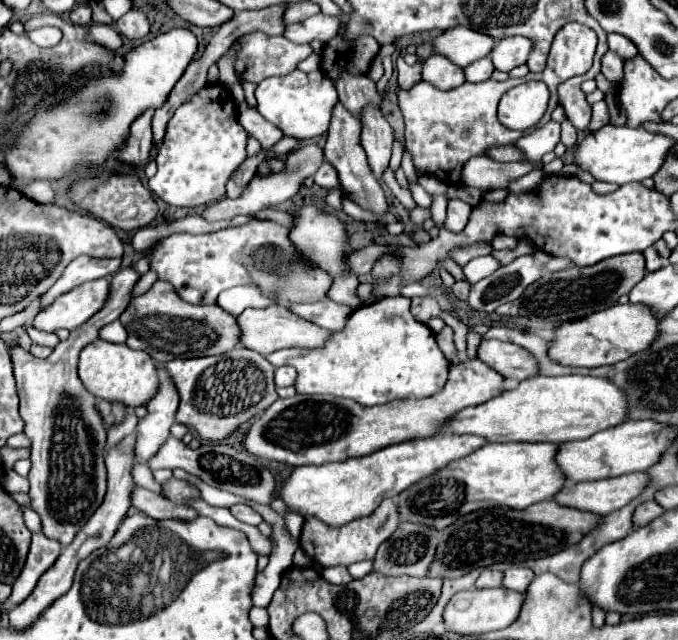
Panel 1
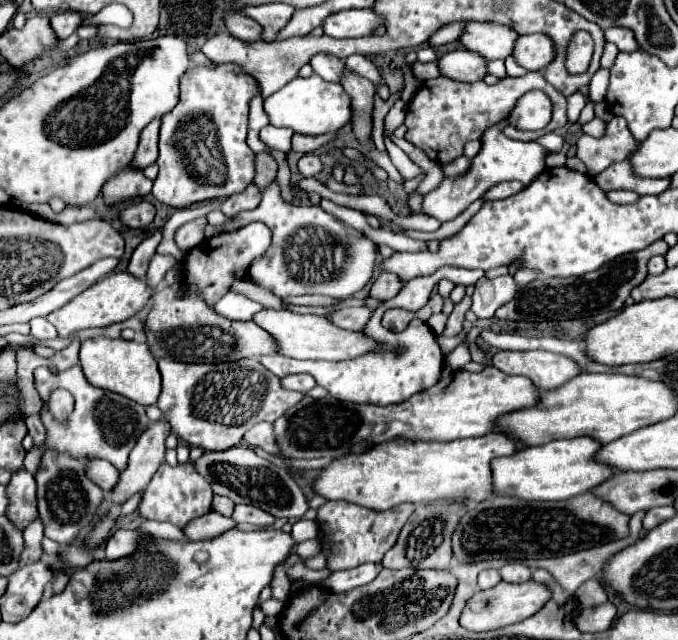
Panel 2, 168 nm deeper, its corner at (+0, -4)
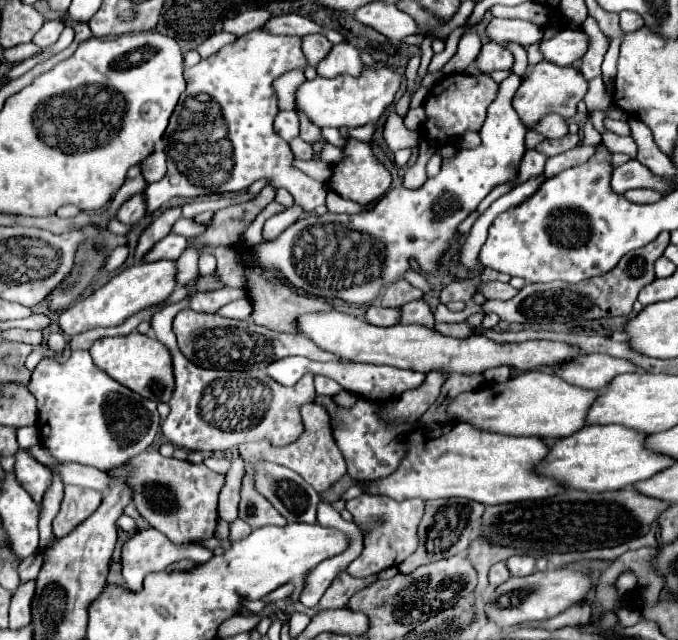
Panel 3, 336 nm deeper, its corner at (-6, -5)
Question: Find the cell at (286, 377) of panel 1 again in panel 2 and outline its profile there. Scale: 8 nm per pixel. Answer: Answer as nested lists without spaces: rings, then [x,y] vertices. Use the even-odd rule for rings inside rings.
[[[288,375],[288,377],[280,379],[280,385],[284,389],[290,389],[290,391],[308,393],[316,385],[316,381],[312,379],[312,375]]]

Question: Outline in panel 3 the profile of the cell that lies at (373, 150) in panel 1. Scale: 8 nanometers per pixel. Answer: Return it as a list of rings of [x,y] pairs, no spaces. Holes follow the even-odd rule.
[[[346,42],[332,46],[326,60],[322,60],[322,64],[316,66],[318,76],[324,76],[324,78],[334,78],[338,74],[358,76],[362,72],[362,68],[364,68],[364,64],[360,62],[360,52]]]

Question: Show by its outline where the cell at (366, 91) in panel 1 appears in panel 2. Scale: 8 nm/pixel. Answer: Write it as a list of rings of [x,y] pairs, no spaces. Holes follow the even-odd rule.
[[[314,55],[310,59],[310,65],[314,69],[316,75],[320,75],[324,81],[330,81],[330,83],[340,83],[340,79],[344,77],[344,71],[346,71],[346,65],[342,59],[334,57],[334,55]]]

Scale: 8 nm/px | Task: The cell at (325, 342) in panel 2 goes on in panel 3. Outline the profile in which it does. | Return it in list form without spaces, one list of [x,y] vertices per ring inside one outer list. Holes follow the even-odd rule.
[[[318,312],[304,314],[298,318],[298,328],[322,350],[328,350],[342,360],[368,362],[368,364],[388,364],[396,368],[416,370],[422,374],[442,372],[442,374],[476,374],[496,366],[514,366],[516,370],[532,370],[540,366],[554,366],[578,358],[582,352],[574,344],[550,342],[550,340],[526,340],[518,344],[498,344],[484,334],[470,334],[468,338],[450,338],[422,324],[396,324],[390,328],[380,328],[366,324],[366,320],[342,314],[342,312]]]

